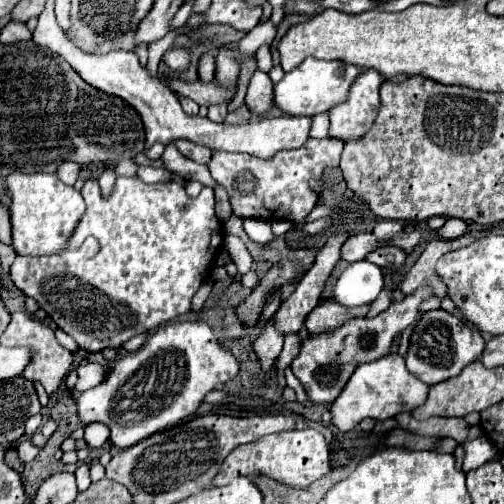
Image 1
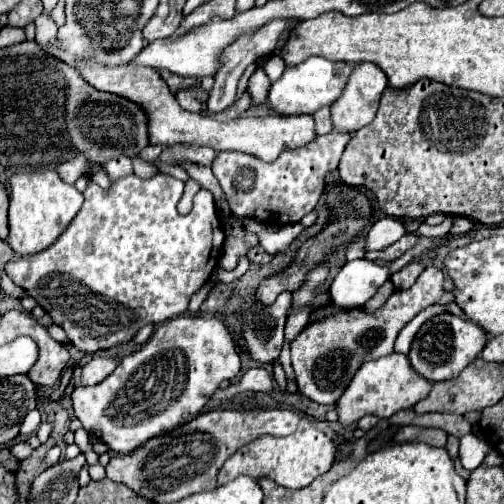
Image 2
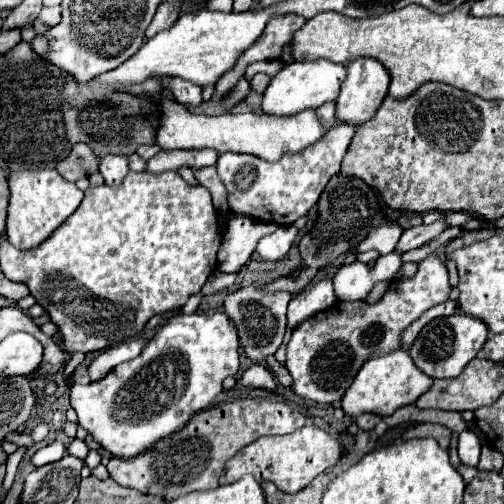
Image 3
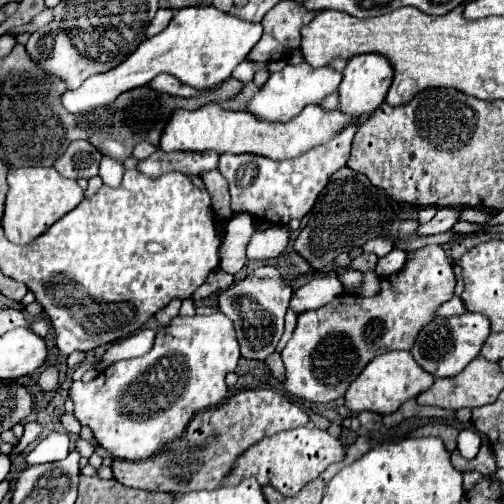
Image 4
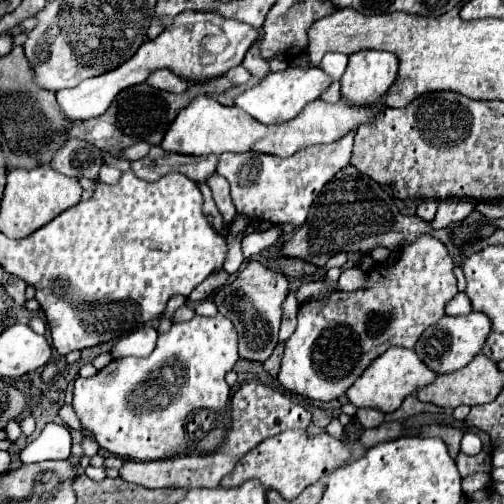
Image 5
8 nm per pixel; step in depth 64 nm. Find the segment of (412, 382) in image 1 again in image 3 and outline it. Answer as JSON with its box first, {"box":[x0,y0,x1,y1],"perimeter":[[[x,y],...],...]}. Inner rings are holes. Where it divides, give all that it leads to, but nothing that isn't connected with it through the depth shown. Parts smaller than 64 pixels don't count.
{"box":[342,350,434,416],"perimeter":[[[396,350],[386,356],[372,358],[368,360],[368,364],[364,364],[364,368],[360,368],[356,380],[350,384],[348,392],[342,398],[342,408],[348,416],[358,416],[364,412],[388,416],[394,414],[398,408],[418,400],[418,396],[424,394],[432,386],[432,382],[434,380],[430,376],[424,376],[424,372],[416,368],[406,350]]]}

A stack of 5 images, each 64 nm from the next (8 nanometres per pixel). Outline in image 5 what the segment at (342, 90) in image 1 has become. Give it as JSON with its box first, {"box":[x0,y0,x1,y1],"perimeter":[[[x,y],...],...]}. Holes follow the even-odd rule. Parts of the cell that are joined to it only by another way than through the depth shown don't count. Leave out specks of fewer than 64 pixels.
{"box":[234,68,330,124],"perimeter":[[[286,68],[284,72],[270,72],[254,88],[238,94],[234,98],[234,106],[238,106],[242,112],[252,116],[260,124],[280,124],[292,120],[308,102],[320,98],[328,84],[330,80],[320,68]]]}

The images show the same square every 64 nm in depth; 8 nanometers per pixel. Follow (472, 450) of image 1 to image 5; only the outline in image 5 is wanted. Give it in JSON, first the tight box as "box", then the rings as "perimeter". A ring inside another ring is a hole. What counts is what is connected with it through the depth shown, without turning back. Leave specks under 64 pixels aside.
{"box":[462,432,482,456],"perimeter":[[[466,432],[462,438],[462,452],[468,456],[476,456],[482,452],[482,442],[478,438],[478,434],[474,432]]]}

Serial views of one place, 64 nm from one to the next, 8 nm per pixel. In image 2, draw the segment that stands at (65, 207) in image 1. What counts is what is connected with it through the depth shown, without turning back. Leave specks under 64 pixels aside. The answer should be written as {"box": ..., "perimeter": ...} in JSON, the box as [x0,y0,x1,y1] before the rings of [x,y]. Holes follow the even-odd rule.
{"box":[8,170,84,254],"perimeter":[[[44,170],[44,172],[22,172],[10,176],[10,210],[8,210],[8,222],[10,222],[10,236],[8,244],[18,254],[36,254],[48,248],[60,232],[64,232],[64,226],[70,224],[70,220],[80,210],[84,198],[82,192],[76,190],[76,186],[66,184],[56,170]]]}

